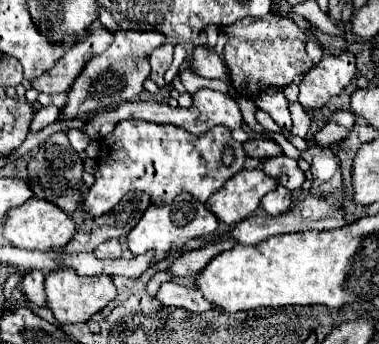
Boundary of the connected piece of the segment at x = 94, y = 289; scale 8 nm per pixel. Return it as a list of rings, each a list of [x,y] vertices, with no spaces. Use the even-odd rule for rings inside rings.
[[[72,268],[66,270],[54,270],[46,276],[44,282],[46,288],[46,302],[48,308],[54,312],[56,320],[62,324],[74,324],[74,322],[86,322],[90,316],[106,308],[116,298],[116,286],[110,276],[80,276]]]

